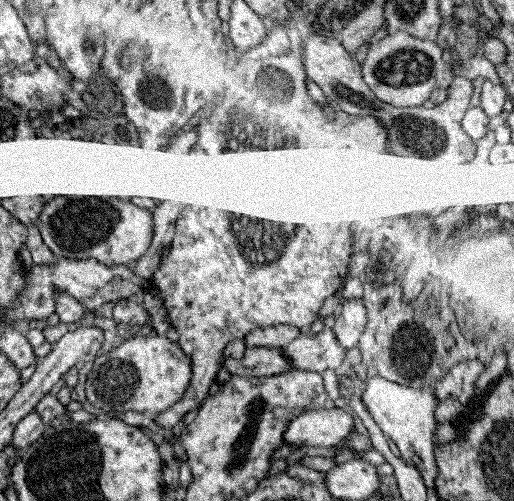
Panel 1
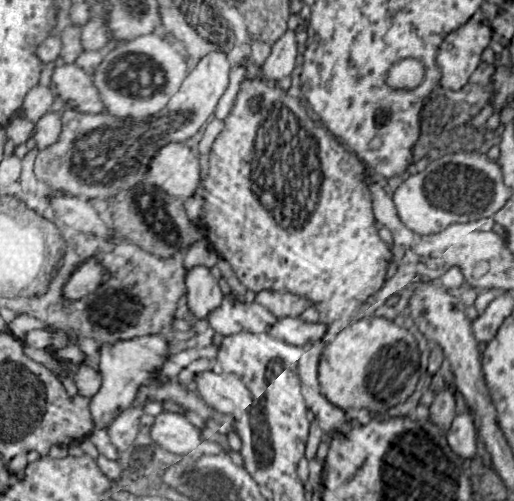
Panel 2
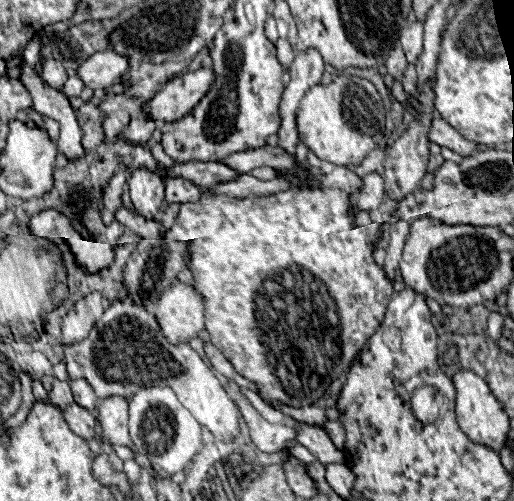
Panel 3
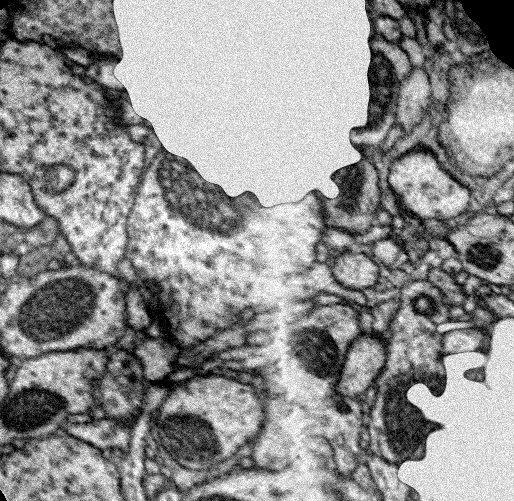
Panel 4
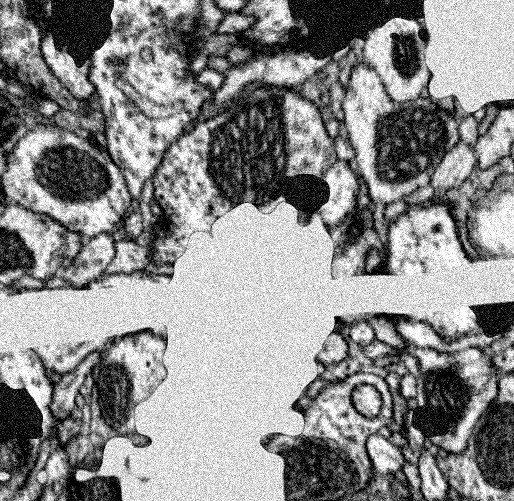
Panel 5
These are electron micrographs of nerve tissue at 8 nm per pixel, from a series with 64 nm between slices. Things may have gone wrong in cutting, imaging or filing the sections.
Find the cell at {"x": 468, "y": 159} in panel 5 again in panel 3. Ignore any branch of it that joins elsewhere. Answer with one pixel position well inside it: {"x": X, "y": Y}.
{"x": 85, "y": 312}

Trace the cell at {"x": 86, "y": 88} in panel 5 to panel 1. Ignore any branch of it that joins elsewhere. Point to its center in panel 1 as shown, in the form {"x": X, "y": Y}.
{"x": 79, "y": 43}

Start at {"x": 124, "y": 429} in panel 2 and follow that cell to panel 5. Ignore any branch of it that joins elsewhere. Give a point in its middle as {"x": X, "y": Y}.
{"x": 412, "y": 474}

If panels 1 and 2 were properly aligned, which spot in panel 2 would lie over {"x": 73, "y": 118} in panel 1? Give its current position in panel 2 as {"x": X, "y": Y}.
{"x": 464, "y": 132}

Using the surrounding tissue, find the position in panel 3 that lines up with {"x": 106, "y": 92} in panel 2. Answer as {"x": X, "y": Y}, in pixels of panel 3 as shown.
{"x": 134, "y": 416}

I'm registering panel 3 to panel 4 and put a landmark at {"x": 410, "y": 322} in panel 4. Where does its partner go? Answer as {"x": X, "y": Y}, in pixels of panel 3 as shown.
{"x": 127, "y": 110}

